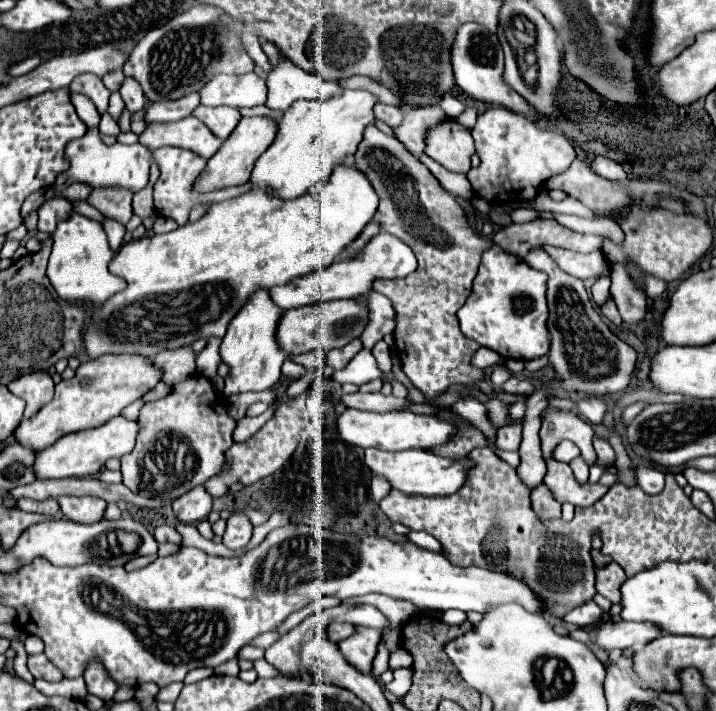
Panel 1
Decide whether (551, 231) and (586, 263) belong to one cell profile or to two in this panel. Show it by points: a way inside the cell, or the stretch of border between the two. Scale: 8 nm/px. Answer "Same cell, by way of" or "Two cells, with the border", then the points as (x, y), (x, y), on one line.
Two cells, with the border (543, 249), (543, 246), (549, 245), (556, 246), (557, 248), (574, 250), (575, 252), (580, 253), (591, 253), (600, 251)

